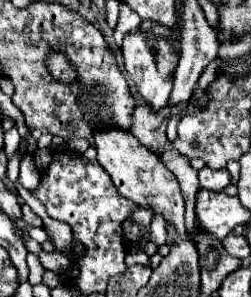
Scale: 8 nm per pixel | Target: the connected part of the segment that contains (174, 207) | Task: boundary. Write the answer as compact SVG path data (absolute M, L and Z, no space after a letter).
M108 127L96 133L94 145L98 151L98 163L108 171L112 183L116 185L118 193L134 201L138 207L150 207L154 213L164 215L168 223L172 223L178 233L184 233L184 197L180 191L180 185L172 171L164 163L160 163L160 157L156 153L148 151L132 133L120 129L120 127Z

